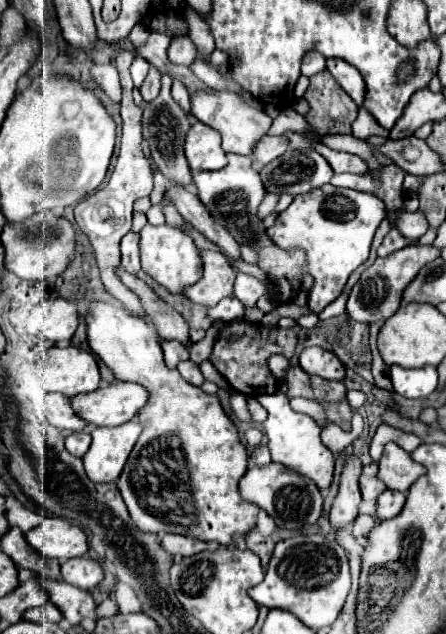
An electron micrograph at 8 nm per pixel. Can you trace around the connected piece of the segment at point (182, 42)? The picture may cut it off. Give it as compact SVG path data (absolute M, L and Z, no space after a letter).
M190 37L174 39L174 41L170 43L168 57L170 57L170 59L194 59L194 57L196 57L196 47L194 47L194 43L190 41Z

